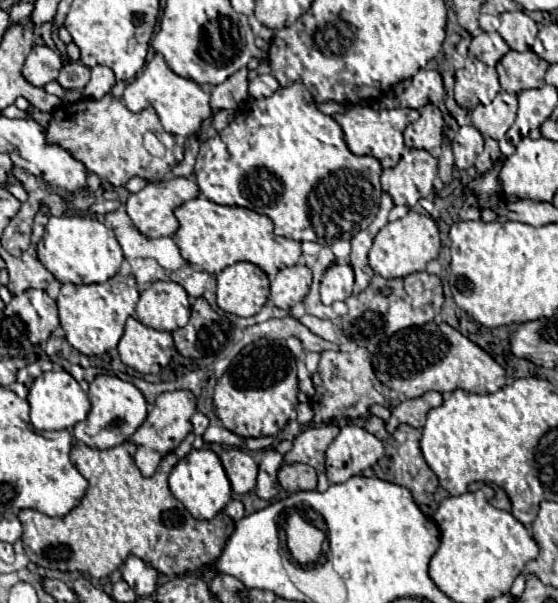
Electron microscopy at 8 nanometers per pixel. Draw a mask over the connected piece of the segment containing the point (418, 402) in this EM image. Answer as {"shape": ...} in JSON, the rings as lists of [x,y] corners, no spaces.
{"shape":[[[426,392],[424,396],[400,402],[396,408],[392,408],[392,416],[386,422],[386,430],[392,434],[400,424],[410,424],[414,428],[422,428],[426,422],[428,410],[440,406],[442,400],[444,398],[440,392]]]}

